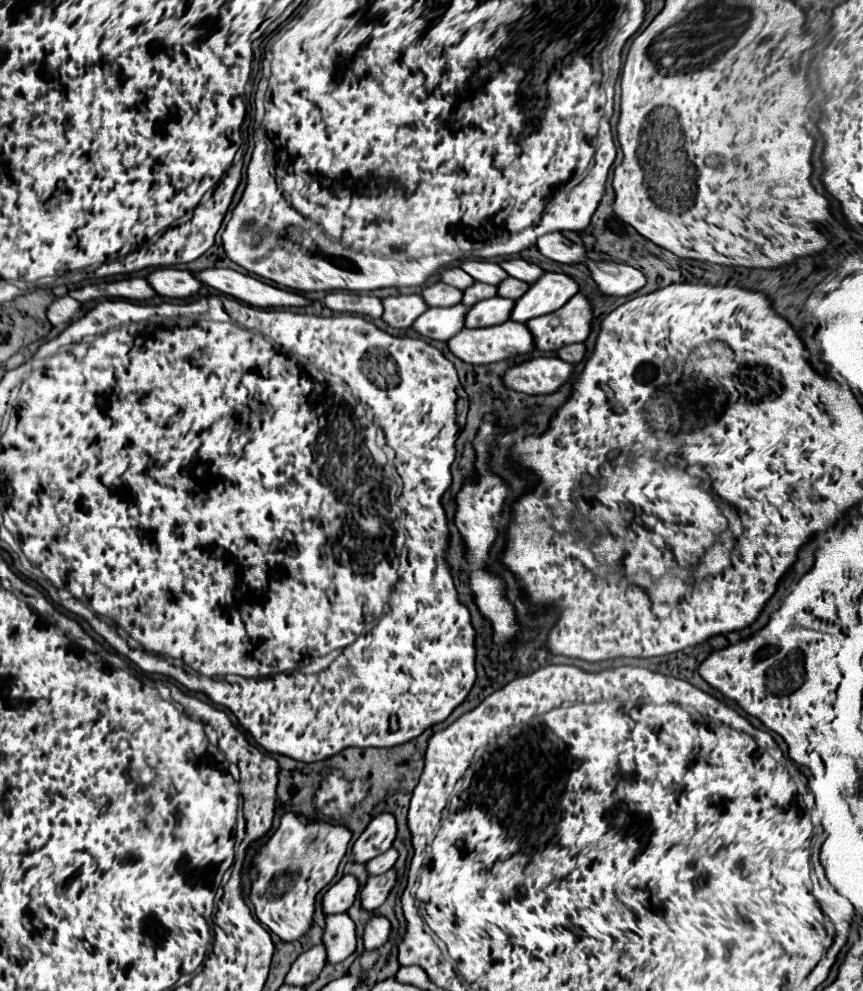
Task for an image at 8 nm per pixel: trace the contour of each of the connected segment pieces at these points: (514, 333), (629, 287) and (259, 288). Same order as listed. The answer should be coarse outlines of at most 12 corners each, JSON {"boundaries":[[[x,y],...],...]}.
{"boundaries":[[[527,324],[461,330],[449,350],[491,364],[535,350]],[[587,260],[599,290],[631,296],[647,284],[629,264]],[[227,268],[195,272],[207,286],[251,306],[303,308],[299,292]]]}

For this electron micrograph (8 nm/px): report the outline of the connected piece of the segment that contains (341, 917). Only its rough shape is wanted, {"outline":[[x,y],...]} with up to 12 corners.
{"outline":[[345,914],[327,916],[323,942],[327,962],[337,964],[357,946],[355,922]]}

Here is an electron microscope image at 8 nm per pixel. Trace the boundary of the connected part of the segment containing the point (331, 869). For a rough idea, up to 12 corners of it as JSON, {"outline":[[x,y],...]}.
{"outline":[[297,812],[249,868],[255,914],[285,942],[313,926],[353,834]]}

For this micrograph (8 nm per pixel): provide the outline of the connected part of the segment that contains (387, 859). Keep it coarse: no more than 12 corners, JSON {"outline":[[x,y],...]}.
{"outline":[[391,848],[367,862],[369,874],[383,874],[399,858]]}

